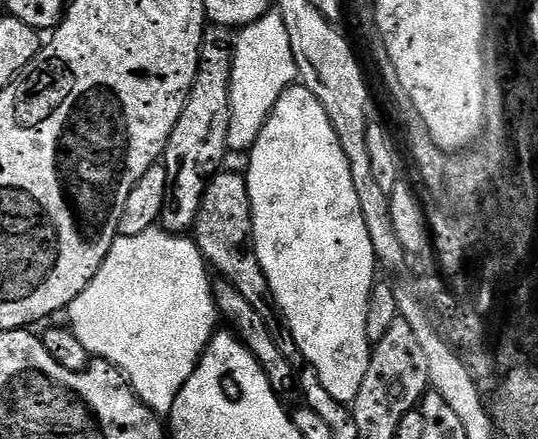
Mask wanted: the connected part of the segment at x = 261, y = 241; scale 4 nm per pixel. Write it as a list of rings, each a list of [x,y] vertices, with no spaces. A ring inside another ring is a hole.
[[[295,83],[280,95],[280,99],[274,102],[274,110],[270,112],[270,118],[264,123],[256,143],[248,150],[250,166],[244,169],[246,186],[248,187],[248,199],[252,211],[252,223],[254,224],[253,243],[256,255],[260,259],[260,267],[270,284],[270,290],[274,293],[274,299],[278,302],[278,308],[285,320],[286,328],[290,331],[290,340],[295,350],[302,352],[305,364],[316,371],[324,391],[332,395],[341,405],[349,406],[360,395],[360,383],[364,383],[364,375],[368,372],[370,362],[370,350],[372,342],[368,339],[368,299],[372,287],[376,284],[374,269],[376,262],[372,251],[372,239],[368,239],[368,226],[364,223],[364,214],[360,212],[360,199],[356,199],[356,187],[352,187],[352,167],[348,167],[348,155],[344,155],[344,147],[340,147],[340,139],[336,139],[336,131],[328,119],[328,111],[308,91],[306,86]]]

